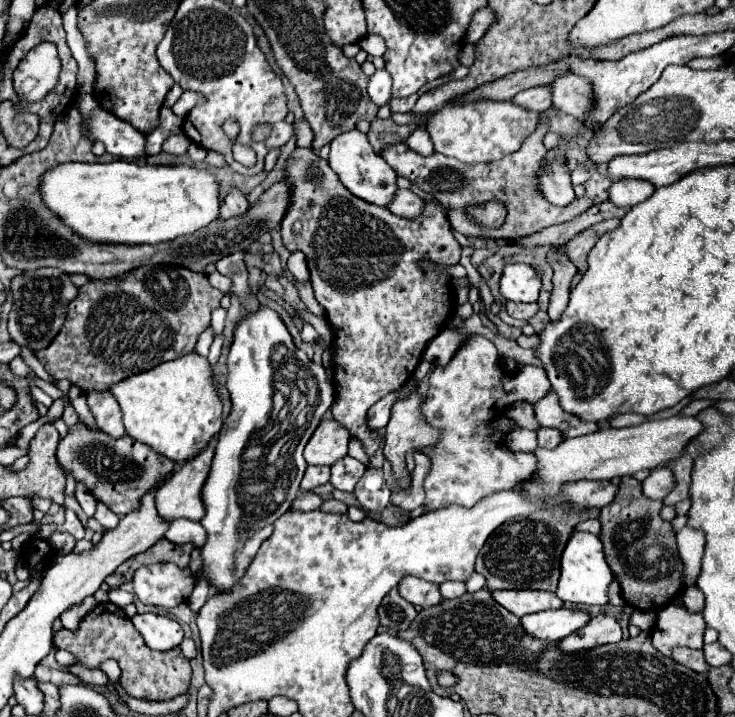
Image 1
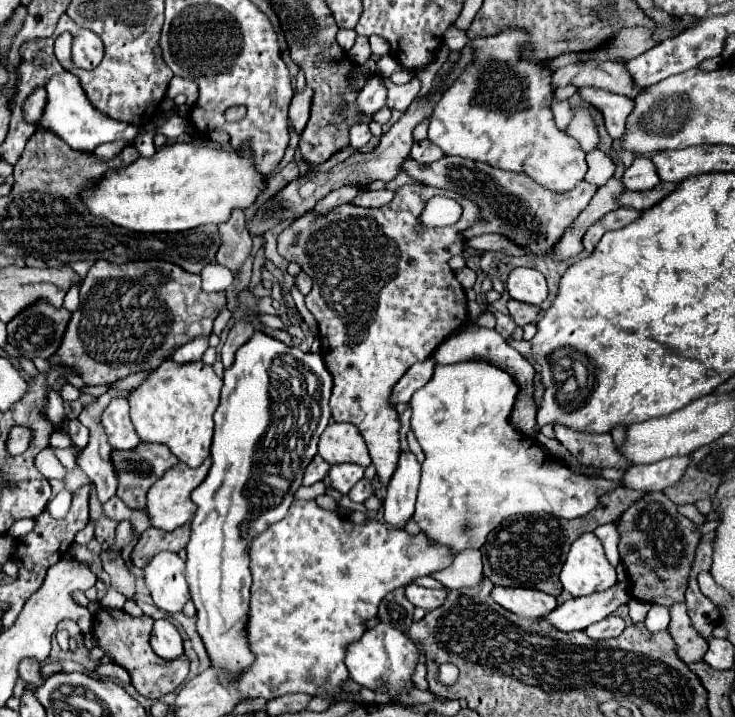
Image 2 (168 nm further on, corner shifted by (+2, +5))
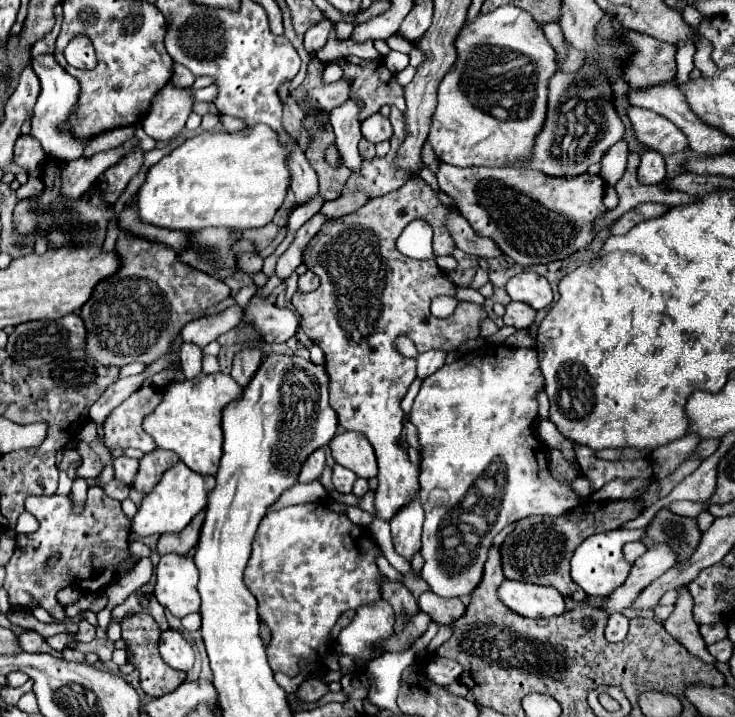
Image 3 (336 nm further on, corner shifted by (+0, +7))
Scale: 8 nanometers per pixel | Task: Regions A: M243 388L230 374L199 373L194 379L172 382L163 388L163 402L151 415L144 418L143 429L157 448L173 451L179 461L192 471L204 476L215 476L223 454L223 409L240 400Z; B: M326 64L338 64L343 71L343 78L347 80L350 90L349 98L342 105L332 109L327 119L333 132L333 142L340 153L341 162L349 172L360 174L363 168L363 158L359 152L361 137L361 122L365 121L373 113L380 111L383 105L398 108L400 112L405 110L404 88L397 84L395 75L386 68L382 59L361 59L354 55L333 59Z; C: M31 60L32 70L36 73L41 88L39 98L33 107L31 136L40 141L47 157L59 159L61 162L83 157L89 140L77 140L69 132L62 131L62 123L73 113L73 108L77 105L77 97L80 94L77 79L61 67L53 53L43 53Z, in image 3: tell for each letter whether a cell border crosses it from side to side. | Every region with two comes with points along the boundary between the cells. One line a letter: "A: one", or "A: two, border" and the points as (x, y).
A: one
B: two, border (349, 98), (359, 105), (358, 120), (360, 122)
C: one

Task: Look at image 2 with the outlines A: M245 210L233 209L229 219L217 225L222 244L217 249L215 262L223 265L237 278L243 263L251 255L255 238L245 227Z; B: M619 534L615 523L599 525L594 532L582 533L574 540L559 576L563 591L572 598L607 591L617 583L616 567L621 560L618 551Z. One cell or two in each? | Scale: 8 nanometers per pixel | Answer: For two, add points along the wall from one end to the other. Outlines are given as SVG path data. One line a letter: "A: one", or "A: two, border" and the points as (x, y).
A: one
B: two, border (594, 532), (593, 534), (601, 543), (607, 560), (615, 567)

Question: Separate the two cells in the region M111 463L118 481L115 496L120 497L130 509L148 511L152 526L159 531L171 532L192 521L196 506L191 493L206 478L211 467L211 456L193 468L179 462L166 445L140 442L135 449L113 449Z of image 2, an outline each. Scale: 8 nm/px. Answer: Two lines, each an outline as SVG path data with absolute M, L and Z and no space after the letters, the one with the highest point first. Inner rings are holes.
M140 442L135 449L118 450L111 452L111 463L114 466L118 486L115 492L126 506L133 510L145 510L147 505L147 493L150 487L162 479L170 468L175 467L179 460L172 452L169 452L166 445L159 443Z
M208 456L198 467L188 467L182 462L178 462L175 467L166 471L162 479L158 479L147 493L147 505L145 511L148 511L152 526L158 528L159 531L171 532L181 527L181 525L189 524L196 512L196 506L192 502L191 493L200 486L204 481L211 467L211 456Z

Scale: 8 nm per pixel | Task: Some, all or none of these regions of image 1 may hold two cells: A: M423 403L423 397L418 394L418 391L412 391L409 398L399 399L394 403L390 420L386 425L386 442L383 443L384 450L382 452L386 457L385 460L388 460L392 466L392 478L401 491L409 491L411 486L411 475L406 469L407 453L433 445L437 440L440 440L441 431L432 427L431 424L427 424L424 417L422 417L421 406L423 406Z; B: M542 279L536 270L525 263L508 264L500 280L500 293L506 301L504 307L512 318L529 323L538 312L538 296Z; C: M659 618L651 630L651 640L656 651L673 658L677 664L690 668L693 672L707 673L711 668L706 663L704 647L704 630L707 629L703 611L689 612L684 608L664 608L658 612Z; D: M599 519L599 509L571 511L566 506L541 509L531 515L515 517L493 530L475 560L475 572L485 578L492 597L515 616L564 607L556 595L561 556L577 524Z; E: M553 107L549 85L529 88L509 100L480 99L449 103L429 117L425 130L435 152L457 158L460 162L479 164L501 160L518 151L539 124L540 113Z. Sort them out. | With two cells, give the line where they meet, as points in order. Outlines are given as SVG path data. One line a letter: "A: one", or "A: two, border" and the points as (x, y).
A: one
B: two, border (506, 301), (521, 302), (535, 303)
C: two, border (702, 649), (677, 646), (672, 650), (671, 656)
D: two, border (492, 593), (498, 589), (538, 589), (554, 593)
E: two, border (511, 100), (524, 108), (539, 113)

